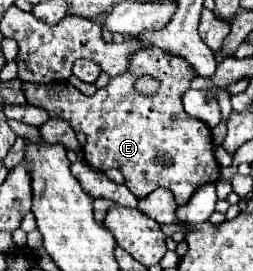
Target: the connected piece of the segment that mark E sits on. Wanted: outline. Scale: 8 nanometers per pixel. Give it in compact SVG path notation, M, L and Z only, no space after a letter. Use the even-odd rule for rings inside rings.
M143 48L139 50L129 64L129 70L123 72L123 76L115 76L109 80L105 88L99 88L93 96L85 96L77 92L69 82L55 82L55 84L29 84L23 82L23 92L27 96L27 102L31 106L43 108L53 118L63 118L71 124L75 132L83 132L87 136L87 142L83 146L83 158L87 164L91 164L97 170L109 170L117 168L121 170L125 178L125 186L137 196L143 198L149 192L161 188L167 188L173 192L177 206L187 204L195 190L207 182L217 182L219 178L219 164L213 156L213 140L211 140L211 128L203 124L201 120L191 118L183 106L181 96L189 90L191 80L197 74L187 64L187 60L177 56L167 56L167 52L159 48ZM141 74L151 74L159 80L159 92L153 98L145 98L135 92L133 84Z

